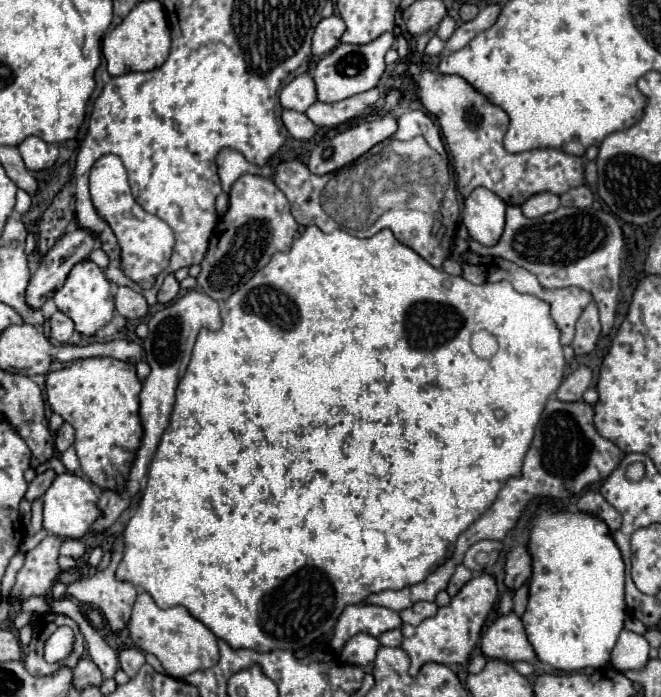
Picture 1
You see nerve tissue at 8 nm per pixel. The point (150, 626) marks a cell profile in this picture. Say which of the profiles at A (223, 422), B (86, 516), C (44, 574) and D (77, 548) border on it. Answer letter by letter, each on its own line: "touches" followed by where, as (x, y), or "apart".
A: touches (183, 607)
B: apart
C: apart
D: apart

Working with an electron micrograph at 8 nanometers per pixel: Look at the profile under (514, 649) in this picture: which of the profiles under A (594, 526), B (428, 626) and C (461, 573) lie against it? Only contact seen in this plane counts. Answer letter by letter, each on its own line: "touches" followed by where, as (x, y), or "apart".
A: touches (527, 638)
B: touches (480, 638)
C: apart

